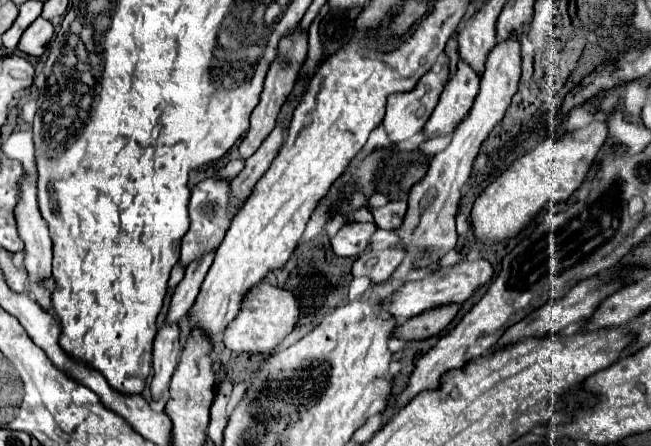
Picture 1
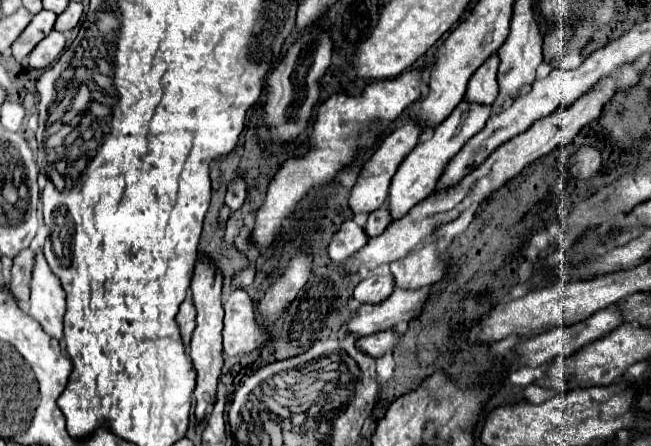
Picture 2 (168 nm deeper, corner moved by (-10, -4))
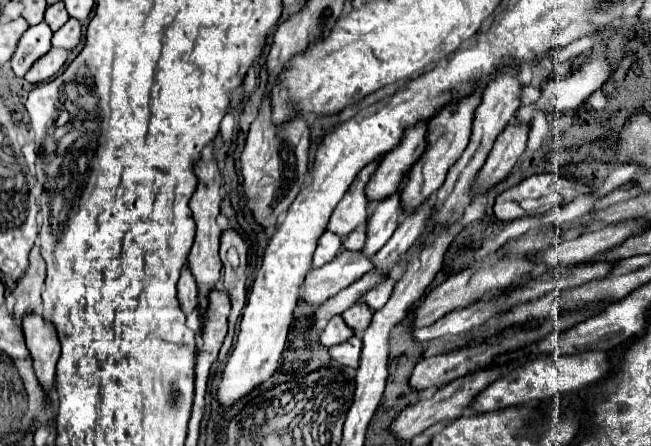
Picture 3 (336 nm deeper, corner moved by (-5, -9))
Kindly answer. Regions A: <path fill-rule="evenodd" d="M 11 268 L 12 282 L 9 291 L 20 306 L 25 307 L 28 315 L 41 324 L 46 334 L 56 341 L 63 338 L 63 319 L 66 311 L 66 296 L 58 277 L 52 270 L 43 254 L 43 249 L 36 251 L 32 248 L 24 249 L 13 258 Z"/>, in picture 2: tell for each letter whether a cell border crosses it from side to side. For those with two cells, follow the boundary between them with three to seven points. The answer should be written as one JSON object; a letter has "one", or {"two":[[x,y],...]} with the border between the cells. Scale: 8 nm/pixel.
{"A":{"two":[[36,252],[31,274],[30,292],[25,307]]}}

